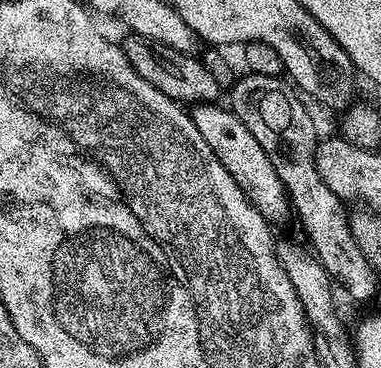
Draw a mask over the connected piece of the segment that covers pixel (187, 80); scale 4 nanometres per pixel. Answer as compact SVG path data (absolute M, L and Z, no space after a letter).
M129 35L126 38L126 41L123 41L123 48L130 67L143 79L147 79L151 87L163 91L163 95L167 95L178 103L186 103L185 101L189 101L188 103L217 103L222 100L223 87L215 79L215 75L211 75L208 64L202 58L200 61L199 58L193 57L192 52L180 53L163 43L155 43L146 37Z

